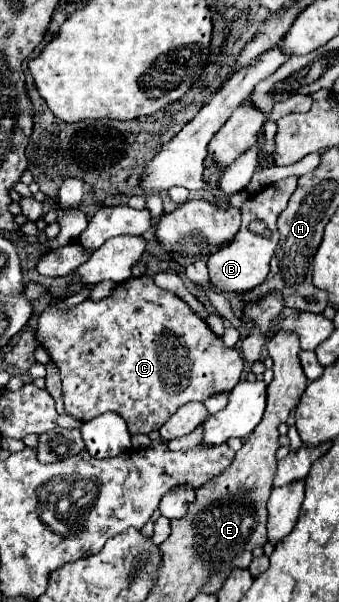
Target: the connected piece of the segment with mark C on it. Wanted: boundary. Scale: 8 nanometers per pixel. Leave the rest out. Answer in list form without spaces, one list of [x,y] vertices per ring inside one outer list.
[[[149,275],[119,283],[113,293],[101,301],[87,299],[67,311],[47,307],[39,315],[35,337],[61,373],[65,413],[85,423],[105,411],[117,411],[127,421],[131,435],[161,429],[161,425],[189,401],[205,401],[213,393],[231,391],[239,383],[245,367],[239,349],[225,347],[187,303],[171,291],[159,289]]]

